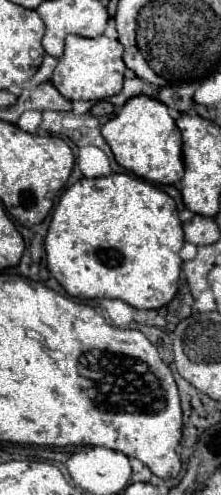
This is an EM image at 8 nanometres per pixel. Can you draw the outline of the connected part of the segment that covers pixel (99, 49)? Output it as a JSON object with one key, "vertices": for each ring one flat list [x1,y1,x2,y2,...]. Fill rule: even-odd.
{"vertices":[[67,36,65,54,59,60,53,72,53,86,57,86,59,94,69,100,105,100,121,92,123,88,123,46,117,40,107,36,83,38,83,36]]}

